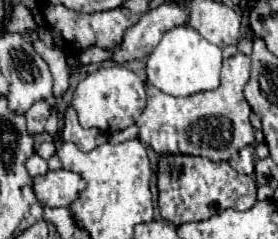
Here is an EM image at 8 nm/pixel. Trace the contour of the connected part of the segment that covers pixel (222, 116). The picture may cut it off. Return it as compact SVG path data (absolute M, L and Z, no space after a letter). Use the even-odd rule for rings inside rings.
M236 54L224 60L220 86L212 92L192 94L188 98L174 98L146 82L148 104L136 122L140 140L152 146L158 154L192 154L206 156L214 162L230 160L240 148L254 142L254 128L250 126L250 106L244 100L244 86L250 80L250 58Z

